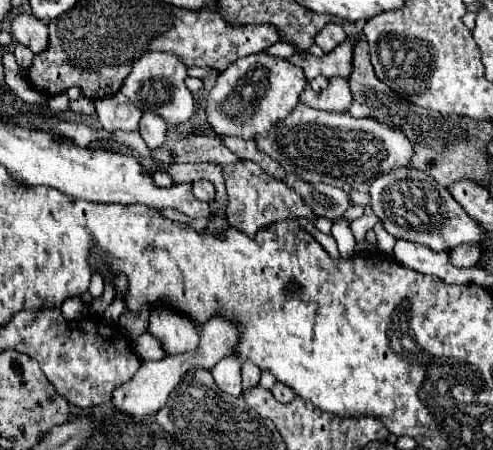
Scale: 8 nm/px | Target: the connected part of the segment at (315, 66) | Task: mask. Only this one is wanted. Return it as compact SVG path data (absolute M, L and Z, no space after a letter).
M345 38L341 46L331 50L329 54L315 58L309 52L299 52L289 58L289 62L301 66L305 70L307 80L313 80L317 76L341 76L349 78L353 70L353 44L357 44L357 38Z

